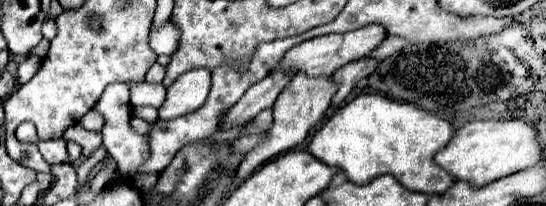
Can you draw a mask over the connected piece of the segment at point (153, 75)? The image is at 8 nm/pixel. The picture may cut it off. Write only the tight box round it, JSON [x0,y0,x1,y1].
[145,64,165,84]

